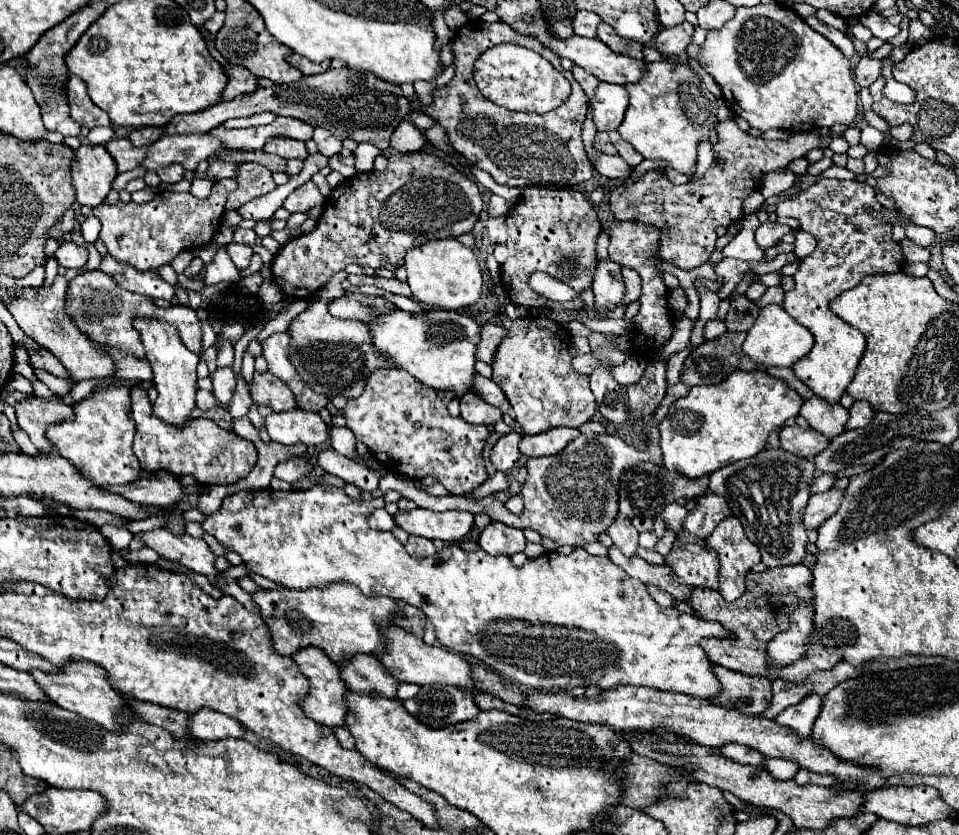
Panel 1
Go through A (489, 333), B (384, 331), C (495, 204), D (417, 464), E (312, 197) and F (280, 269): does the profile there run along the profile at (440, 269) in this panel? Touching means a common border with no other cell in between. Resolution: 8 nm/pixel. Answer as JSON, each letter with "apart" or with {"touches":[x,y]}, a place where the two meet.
{"A":"apart","B":{"touches":[444,309]},"C":"apart","D":"apart","E":"apart","F":{"touches":[424,243]}}

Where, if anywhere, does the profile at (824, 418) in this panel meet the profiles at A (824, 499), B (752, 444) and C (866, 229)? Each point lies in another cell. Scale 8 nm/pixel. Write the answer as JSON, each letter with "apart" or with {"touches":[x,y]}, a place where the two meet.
{"A":"apart","B":{"touches":[800,407]},"C":{"touches":[824,399]}}

